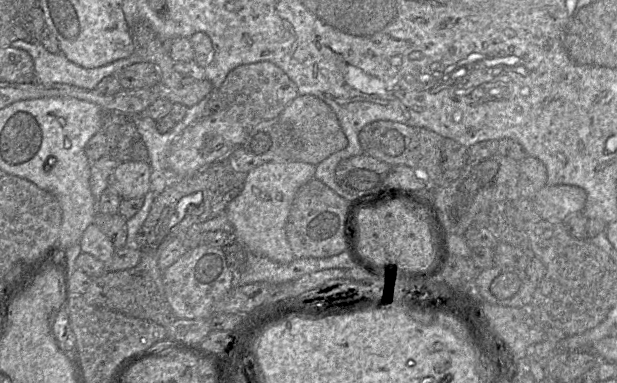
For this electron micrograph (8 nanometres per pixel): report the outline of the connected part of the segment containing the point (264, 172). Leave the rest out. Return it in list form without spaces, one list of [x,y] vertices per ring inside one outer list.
[[[270,161],[263,163],[246,175],[240,194],[229,202],[225,209],[228,220],[233,226],[232,235],[247,251],[269,258],[279,264],[288,264],[295,259],[286,236],[286,224],[290,209],[299,188],[314,178],[316,165],[298,161]]]

